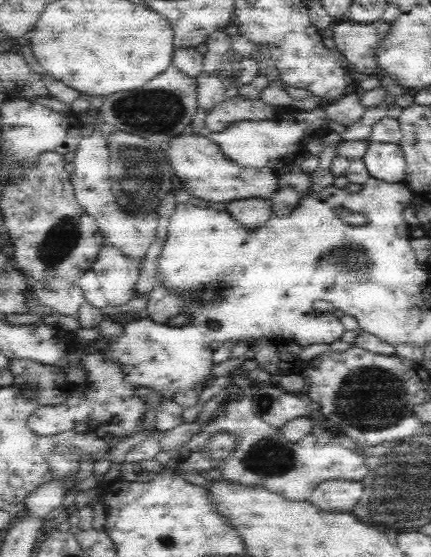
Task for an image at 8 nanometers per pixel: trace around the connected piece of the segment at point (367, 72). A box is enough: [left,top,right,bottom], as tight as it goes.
[333,20,389,78]

